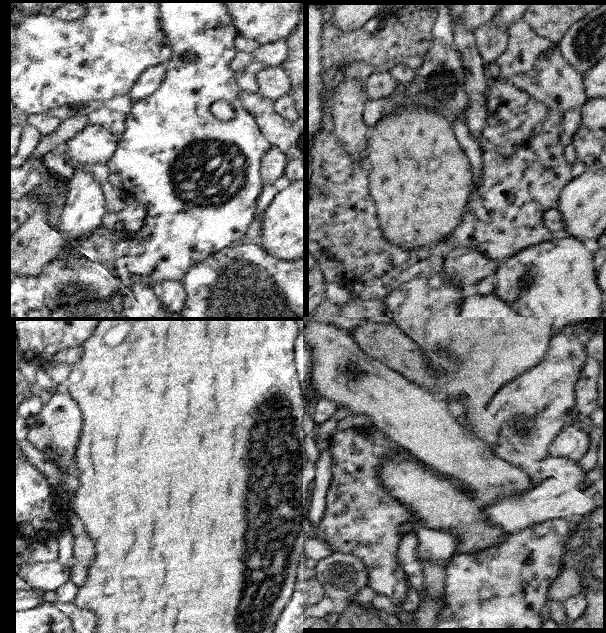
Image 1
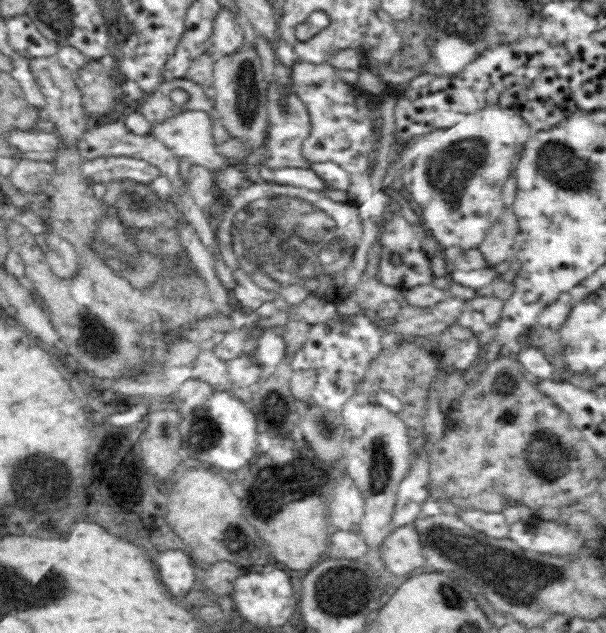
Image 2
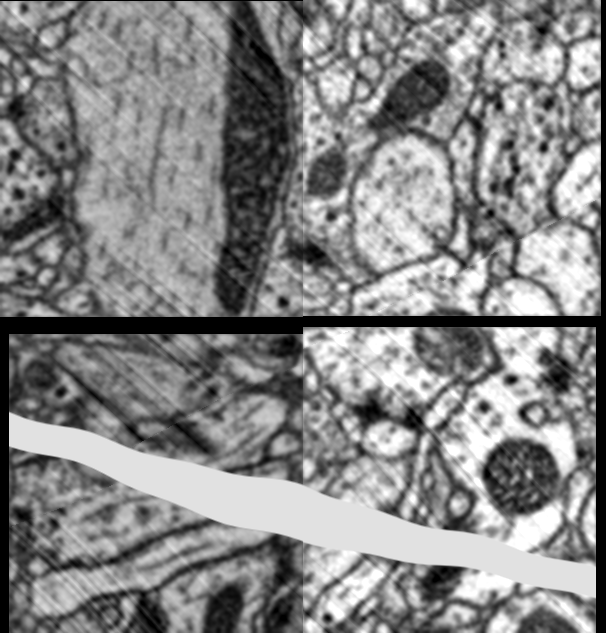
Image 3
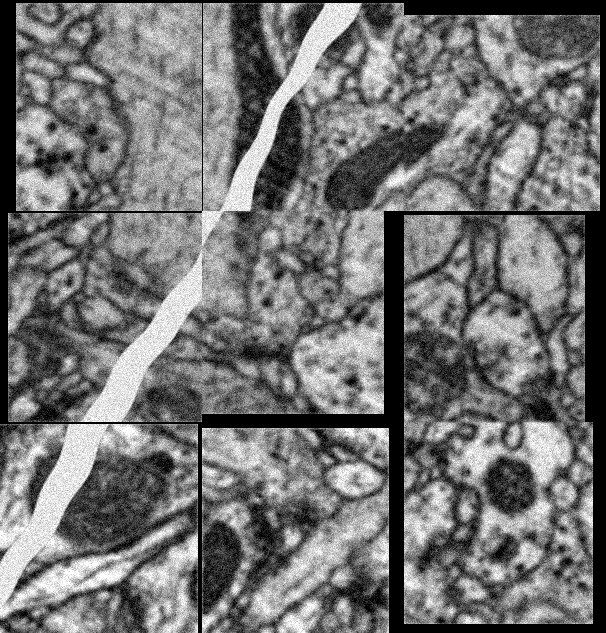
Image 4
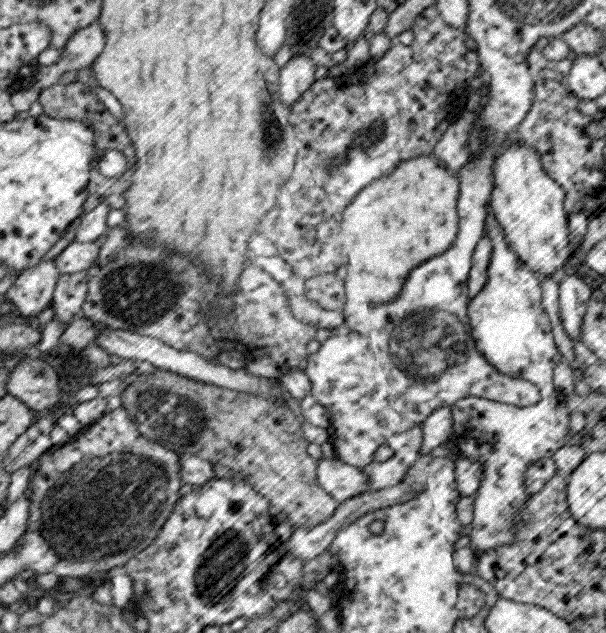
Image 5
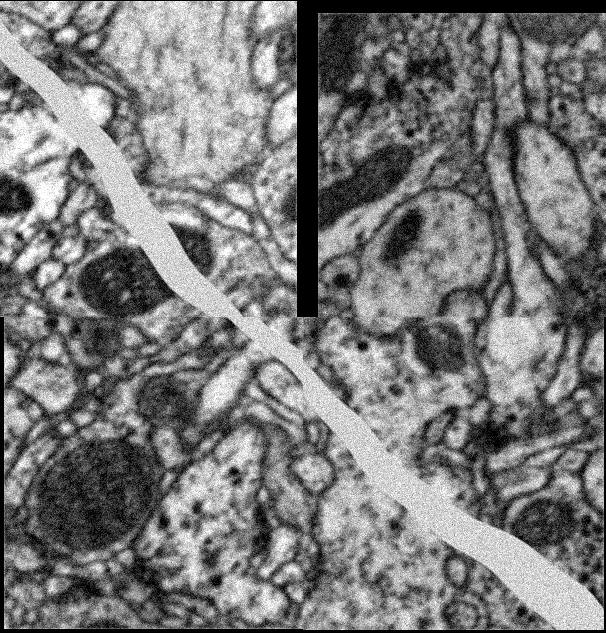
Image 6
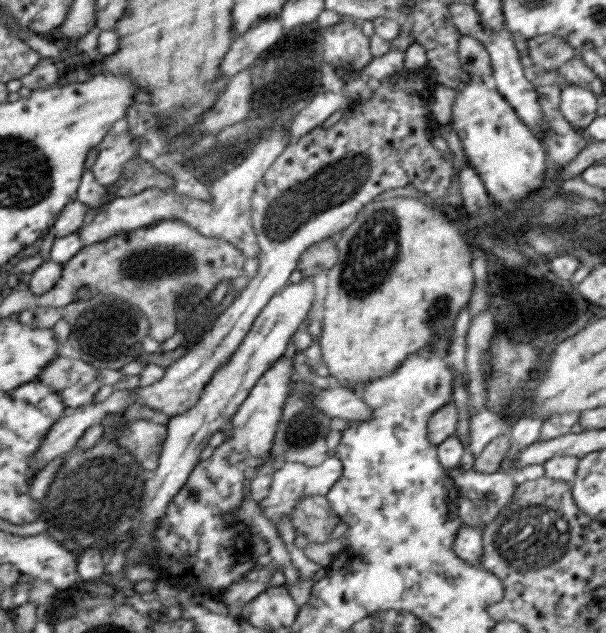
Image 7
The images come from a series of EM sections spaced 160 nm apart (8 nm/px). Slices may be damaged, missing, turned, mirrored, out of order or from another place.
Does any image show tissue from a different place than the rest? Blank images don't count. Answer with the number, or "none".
2

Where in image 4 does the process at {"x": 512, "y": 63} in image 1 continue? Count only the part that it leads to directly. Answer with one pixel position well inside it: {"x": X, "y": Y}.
{"x": 563, "y": 98}

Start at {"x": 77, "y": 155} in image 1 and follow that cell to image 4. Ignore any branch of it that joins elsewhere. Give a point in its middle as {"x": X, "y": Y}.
{"x": 353, "y": 480}

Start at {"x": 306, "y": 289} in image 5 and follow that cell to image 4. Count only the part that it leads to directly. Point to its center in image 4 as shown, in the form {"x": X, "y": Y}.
{"x": 313, "y": 285}

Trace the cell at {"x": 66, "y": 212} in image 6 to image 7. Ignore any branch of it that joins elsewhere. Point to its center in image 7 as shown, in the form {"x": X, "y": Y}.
{"x": 116, "y": 148}

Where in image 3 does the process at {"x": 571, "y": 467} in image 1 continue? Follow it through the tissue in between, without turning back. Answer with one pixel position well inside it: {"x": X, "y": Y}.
{"x": 57, "y": 594}

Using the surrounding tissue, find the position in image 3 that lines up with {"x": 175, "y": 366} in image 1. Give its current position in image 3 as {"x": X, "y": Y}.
{"x": 157, "y": 42}

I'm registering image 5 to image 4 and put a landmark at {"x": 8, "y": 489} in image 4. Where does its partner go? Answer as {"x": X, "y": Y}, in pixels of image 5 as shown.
{"x": 31, "y": 508}

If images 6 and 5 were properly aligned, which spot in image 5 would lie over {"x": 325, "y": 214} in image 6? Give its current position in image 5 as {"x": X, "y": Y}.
{"x": 305, "y": 226}

